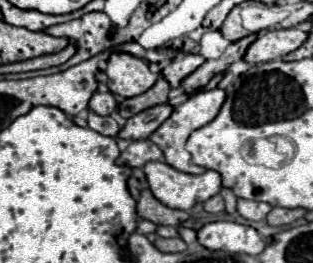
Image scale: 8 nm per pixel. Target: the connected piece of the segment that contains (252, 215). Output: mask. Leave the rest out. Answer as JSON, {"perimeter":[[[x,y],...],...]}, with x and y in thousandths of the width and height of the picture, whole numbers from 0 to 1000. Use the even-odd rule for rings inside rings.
{"perimeter":[[[764,757],[757,764],[757,802],[764,802],[770,825],[783,825],[796,840],[840,840],[853,825],[853,810],[866,802],[866,779],[821,772],[821,764],[789,764],[789,757]]]}

